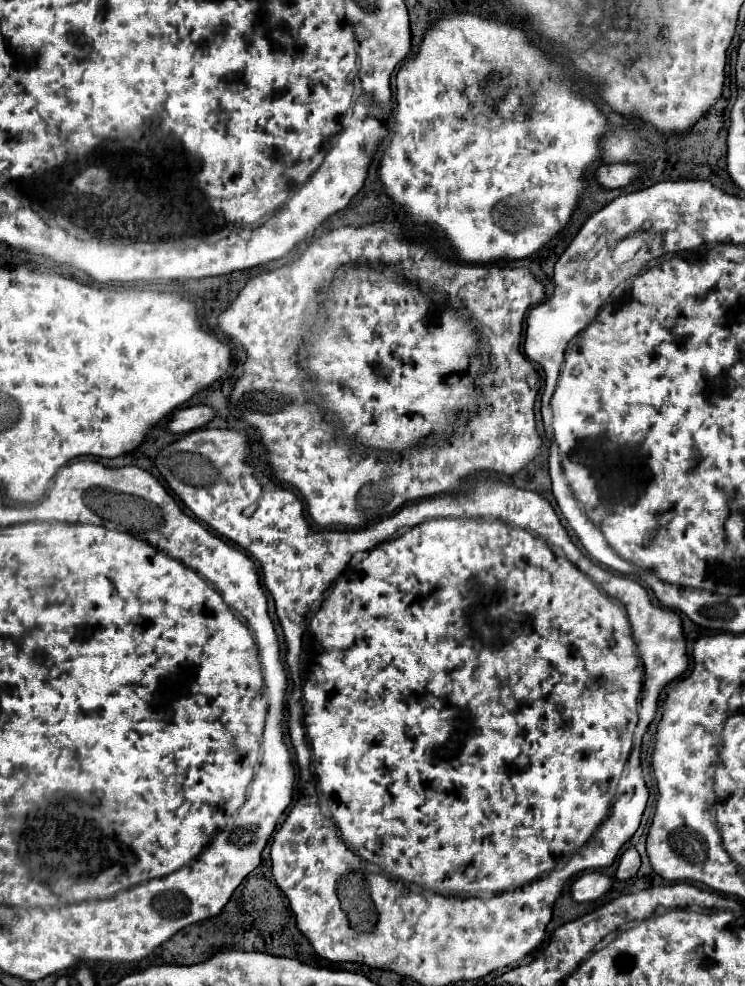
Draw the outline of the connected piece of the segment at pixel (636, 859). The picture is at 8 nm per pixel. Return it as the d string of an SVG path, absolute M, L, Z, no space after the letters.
M632 847L632 849L626 849L620 857L620 865L618 865L618 871L616 871L616 877L620 881L626 881L630 879L632 875L636 875L640 869L640 855L638 851Z

